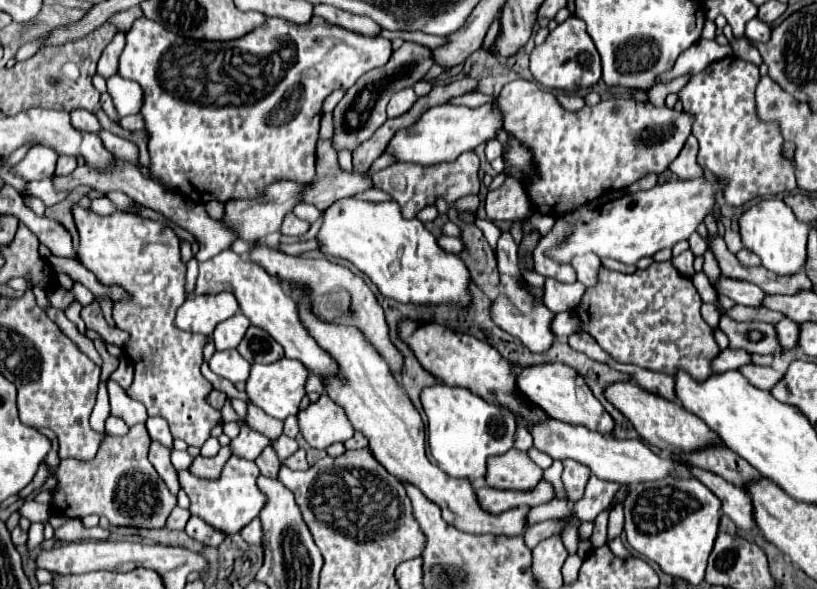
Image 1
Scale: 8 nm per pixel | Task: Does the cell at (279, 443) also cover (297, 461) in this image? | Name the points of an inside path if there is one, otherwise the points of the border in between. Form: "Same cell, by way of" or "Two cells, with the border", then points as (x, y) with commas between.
Two cells, with the border (281, 461), (284, 461), (286, 458), (288, 458), (288, 456), (294, 454), (294, 452), (296, 452), (296, 450), (299, 447)

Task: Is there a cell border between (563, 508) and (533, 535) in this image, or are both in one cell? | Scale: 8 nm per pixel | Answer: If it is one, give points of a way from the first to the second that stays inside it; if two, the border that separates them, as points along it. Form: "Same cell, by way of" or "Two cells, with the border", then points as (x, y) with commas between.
Two cells, with the border (527, 528), (530, 528), (530, 526), (534, 526), (534, 524), (538, 524), (538, 522), (544, 522), (544, 520), (557, 519), (566, 522)

